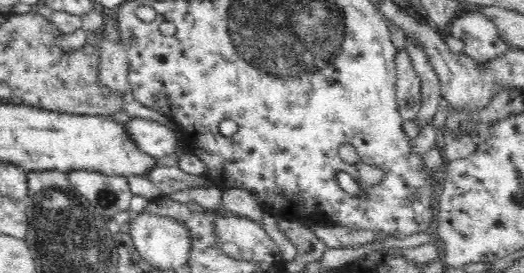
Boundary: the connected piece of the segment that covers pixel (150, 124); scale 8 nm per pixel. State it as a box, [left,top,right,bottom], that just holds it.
[125,118,179,156]

